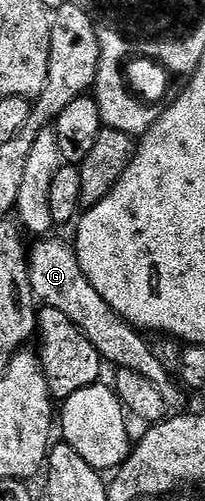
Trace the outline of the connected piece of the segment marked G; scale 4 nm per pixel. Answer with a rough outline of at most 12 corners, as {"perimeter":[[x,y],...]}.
{"perimeter":[[74,245],[29,250],[31,287],[65,312],[104,363],[182,404],[151,342],[81,272]]}

